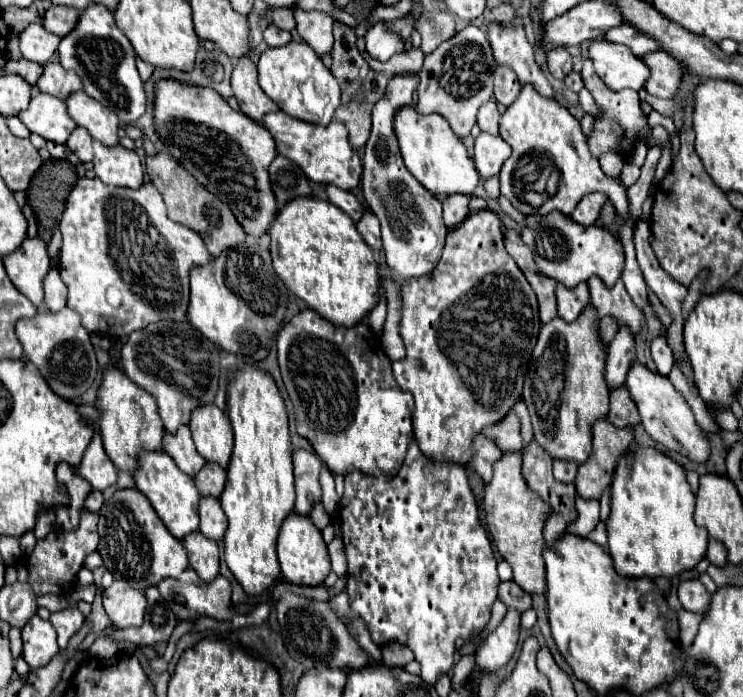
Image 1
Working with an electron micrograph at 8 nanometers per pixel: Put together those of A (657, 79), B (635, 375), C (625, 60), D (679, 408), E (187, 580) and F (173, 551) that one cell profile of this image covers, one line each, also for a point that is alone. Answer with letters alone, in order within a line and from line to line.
A
B D
C
E
F

